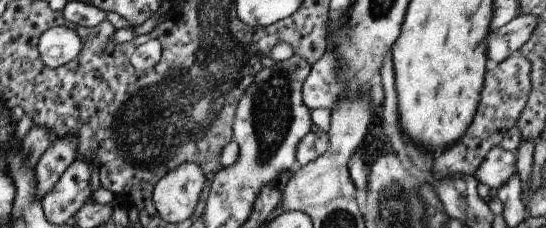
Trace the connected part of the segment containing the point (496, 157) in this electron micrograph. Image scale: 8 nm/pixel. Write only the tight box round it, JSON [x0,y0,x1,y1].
[473,146,516,191]

